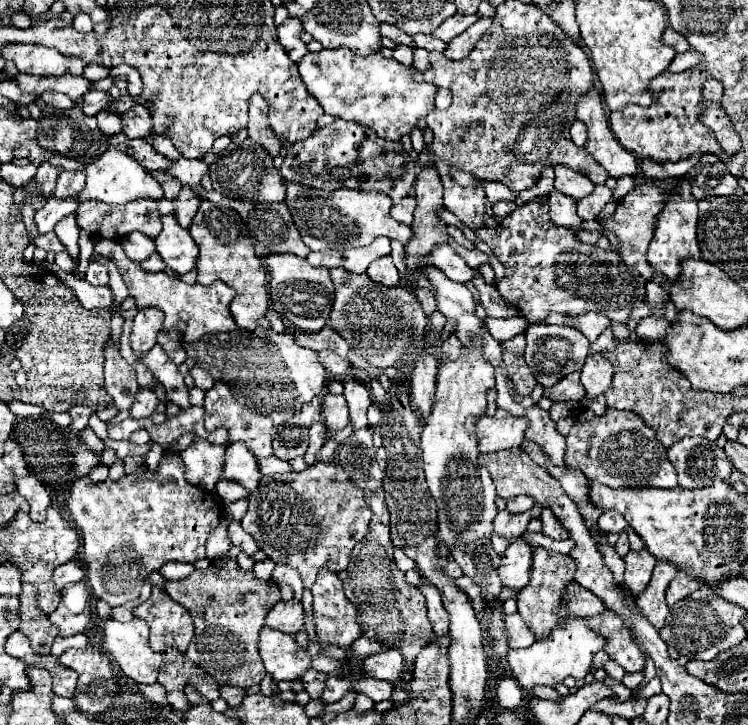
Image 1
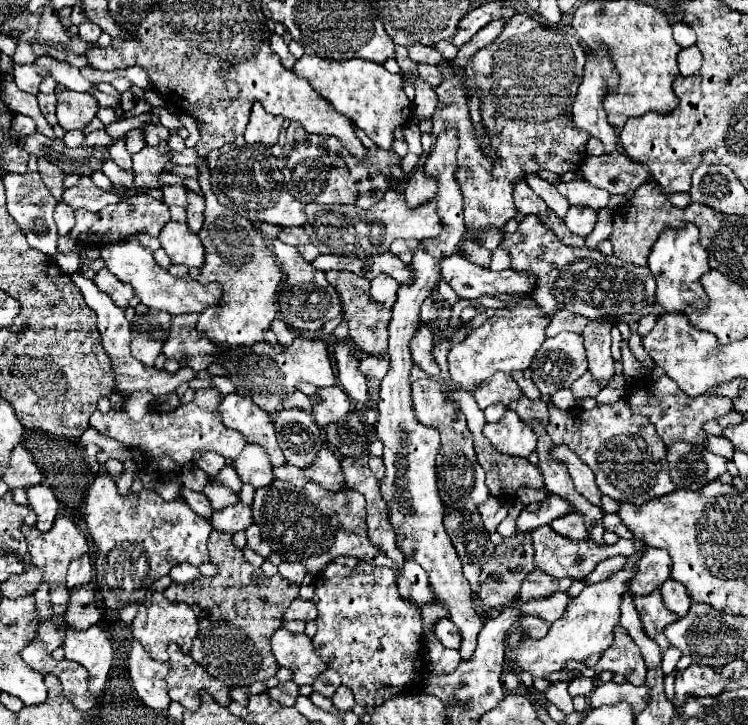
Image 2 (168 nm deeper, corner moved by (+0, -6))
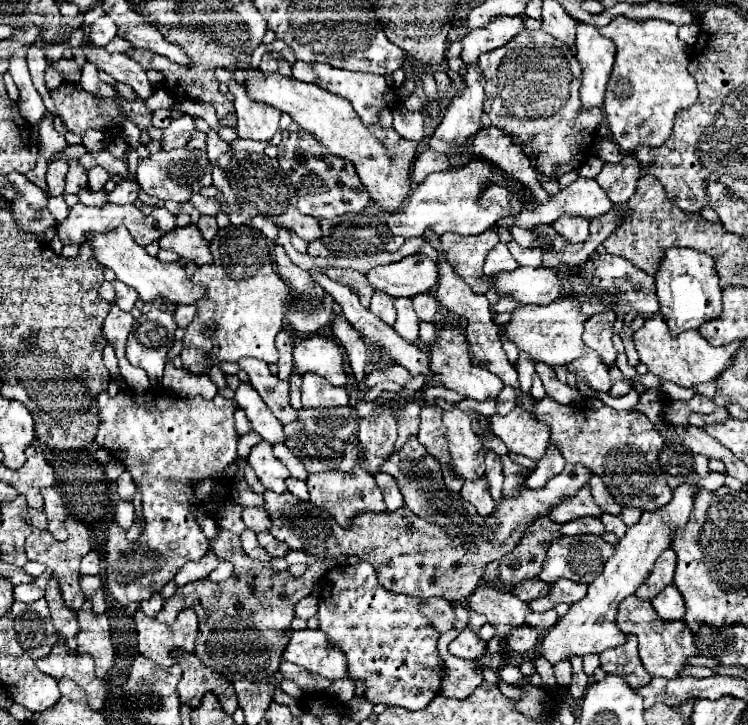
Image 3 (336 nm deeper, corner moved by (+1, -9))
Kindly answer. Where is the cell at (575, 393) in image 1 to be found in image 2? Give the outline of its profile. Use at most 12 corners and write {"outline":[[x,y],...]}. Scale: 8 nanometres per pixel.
{"outline":[[587,371],[571,387],[575,399],[597,397],[603,387]]}

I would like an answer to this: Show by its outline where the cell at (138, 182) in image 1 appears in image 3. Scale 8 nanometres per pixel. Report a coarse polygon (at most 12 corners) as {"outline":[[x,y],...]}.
{"outline":[[192,194],[188,200],[200,214],[216,214],[220,204],[214,198]]}

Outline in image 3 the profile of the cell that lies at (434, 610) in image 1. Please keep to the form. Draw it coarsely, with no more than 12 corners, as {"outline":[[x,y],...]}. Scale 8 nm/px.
{"outline":[[462,630],[448,646],[450,654],[474,660],[486,644]]}

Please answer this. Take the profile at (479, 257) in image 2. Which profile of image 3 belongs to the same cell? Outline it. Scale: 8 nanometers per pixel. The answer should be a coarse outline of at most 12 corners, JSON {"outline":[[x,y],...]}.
{"outline":[[496,244],[486,258],[484,274],[518,268],[506,244]]}

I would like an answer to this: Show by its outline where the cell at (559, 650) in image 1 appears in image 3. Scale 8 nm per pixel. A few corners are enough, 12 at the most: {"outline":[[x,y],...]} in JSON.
{"outline":[[698,488],[642,512],[588,594],[546,632],[532,660],[550,664],[626,642],[618,604],[638,590],[684,526]]}

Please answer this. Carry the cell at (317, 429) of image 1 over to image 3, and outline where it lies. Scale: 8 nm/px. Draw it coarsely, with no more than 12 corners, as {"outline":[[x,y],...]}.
{"outline":[[362,466],[310,474],[310,502],[338,524],[386,504]]}

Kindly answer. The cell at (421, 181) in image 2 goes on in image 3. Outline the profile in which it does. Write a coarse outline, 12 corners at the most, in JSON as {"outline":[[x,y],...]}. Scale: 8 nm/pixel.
{"outline":[[424,150],[414,162],[412,184],[448,168],[444,154]]}

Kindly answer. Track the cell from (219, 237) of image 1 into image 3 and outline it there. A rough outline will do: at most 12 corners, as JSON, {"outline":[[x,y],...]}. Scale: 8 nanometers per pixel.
{"outline":[[226,226],[184,368],[248,356],[274,364],[288,286],[252,226]]}

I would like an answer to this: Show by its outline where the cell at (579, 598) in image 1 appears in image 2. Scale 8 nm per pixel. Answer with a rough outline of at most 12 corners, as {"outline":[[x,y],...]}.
{"outline":[[567,593],[519,605],[521,617],[533,615],[547,623],[561,617],[569,603]]}

